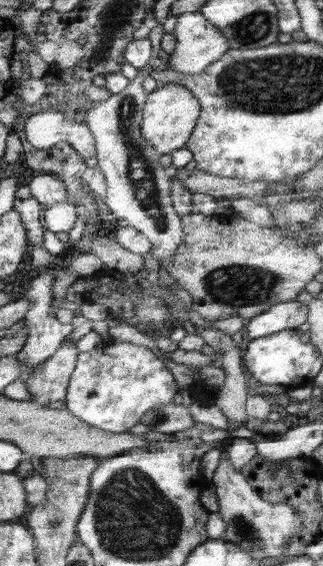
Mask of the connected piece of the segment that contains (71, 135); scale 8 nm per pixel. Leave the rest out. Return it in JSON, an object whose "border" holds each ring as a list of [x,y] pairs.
{"border":[[[49,110],[32,115],[25,124],[25,137],[36,148],[46,150],[69,143],[82,158],[97,156],[97,140],[84,120],[67,117],[62,110]]]}

